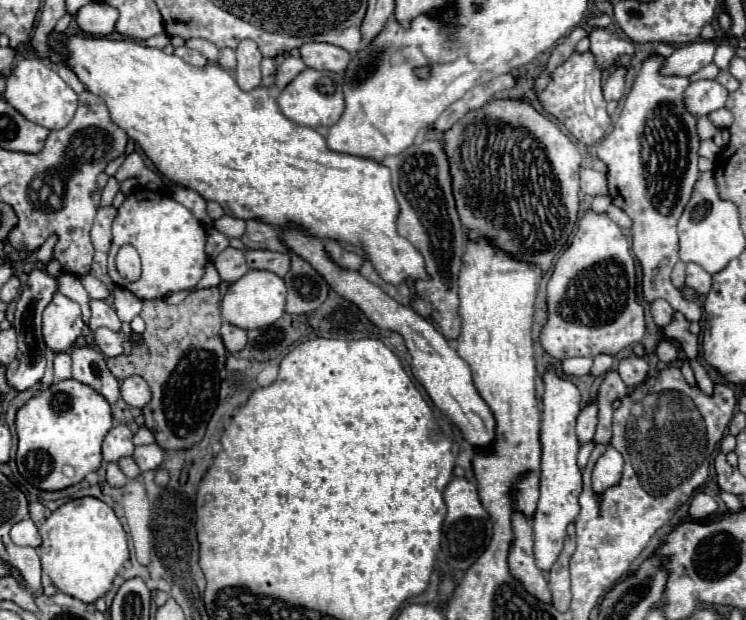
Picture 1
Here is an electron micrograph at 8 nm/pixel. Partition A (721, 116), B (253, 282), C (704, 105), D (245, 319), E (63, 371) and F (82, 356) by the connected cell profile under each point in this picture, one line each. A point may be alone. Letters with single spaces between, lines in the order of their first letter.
A
B D
C
E
F

